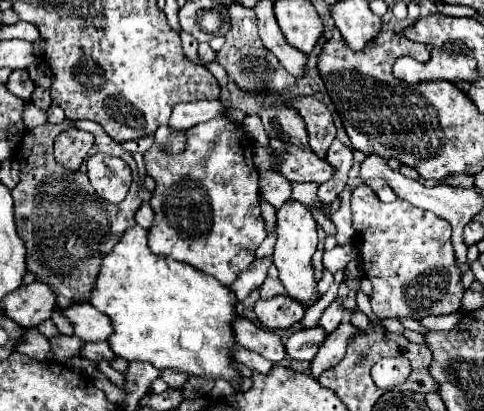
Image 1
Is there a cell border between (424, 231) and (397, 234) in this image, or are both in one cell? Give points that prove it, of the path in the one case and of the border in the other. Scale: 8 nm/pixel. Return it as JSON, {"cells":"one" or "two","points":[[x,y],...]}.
{"cells":"one","points":[[411,234]]}

